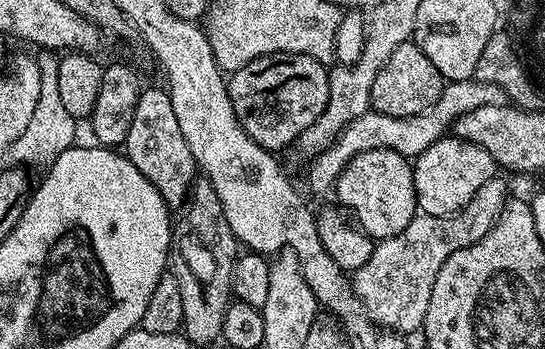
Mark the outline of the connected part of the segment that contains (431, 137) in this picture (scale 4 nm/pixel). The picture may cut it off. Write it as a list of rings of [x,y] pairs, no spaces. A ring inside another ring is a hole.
[[[475,77],[463,79],[457,83],[445,82],[442,93],[434,105],[430,105],[422,113],[414,117],[390,117],[386,113],[378,113],[369,109],[367,113],[358,117],[344,131],[326,151],[319,152],[316,159],[308,167],[308,183],[316,191],[331,192],[336,185],[337,177],[342,169],[355,155],[370,149],[394,149],[398,153],[415,157],[421,155],[434,141],[445,138],[444,131],[453,126],[456,120],[474,109],[482,109],[482,105],[505,105],[506,96],[497,84],[484,83]]]

